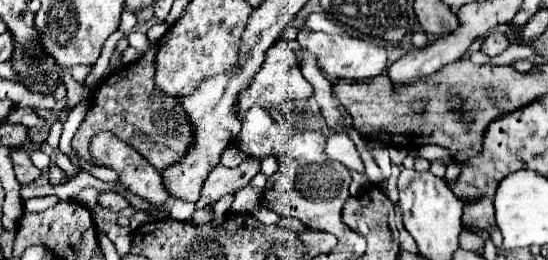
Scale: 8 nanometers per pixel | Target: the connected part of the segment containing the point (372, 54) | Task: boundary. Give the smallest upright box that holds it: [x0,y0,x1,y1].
[297,29,387,79]

